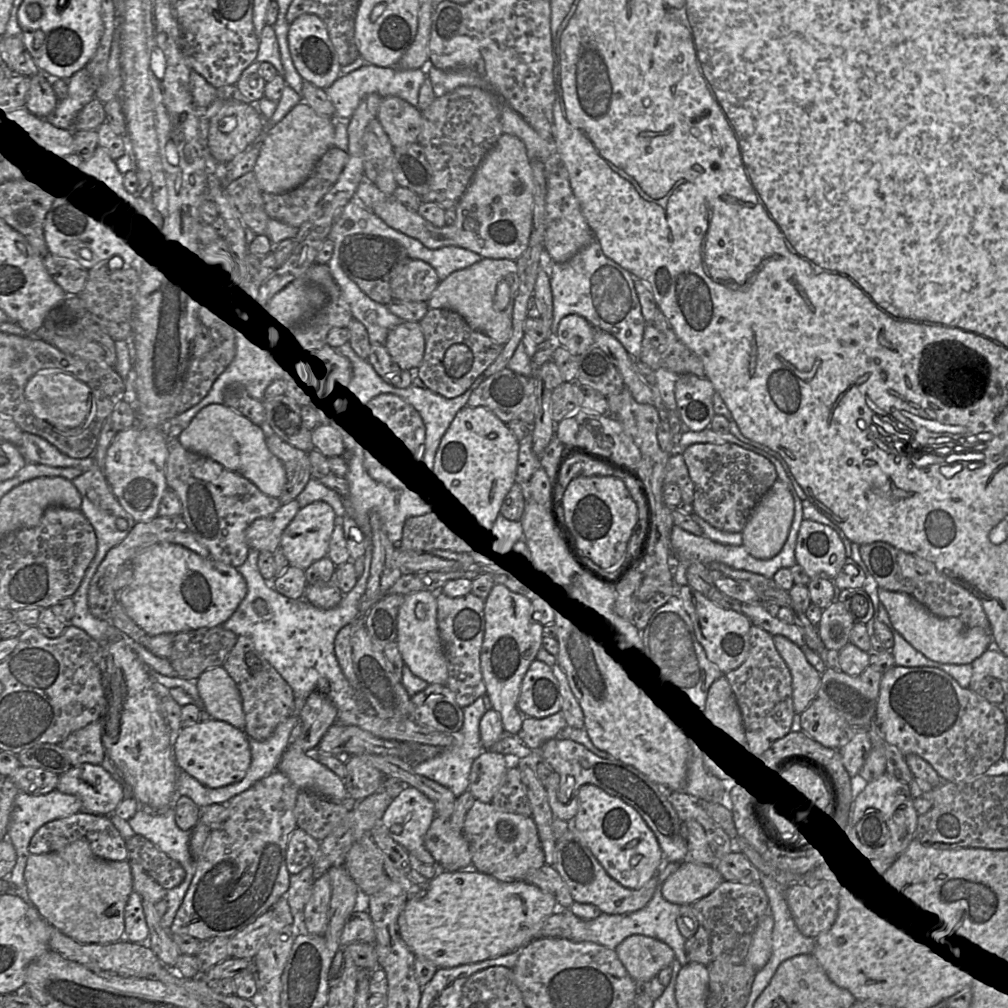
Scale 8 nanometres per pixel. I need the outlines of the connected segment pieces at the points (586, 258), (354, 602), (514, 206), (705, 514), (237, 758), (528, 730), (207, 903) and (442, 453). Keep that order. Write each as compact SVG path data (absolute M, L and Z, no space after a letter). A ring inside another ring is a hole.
M593 241L566 262L554 263L547 260L546 267L550 276L553 301L552 334L556 336L558 324L565 316L576 314L584 317L595 328L614 335L634 359L639 359L646 321L630 272L606 257L598 241Z
M366 544L364 572L355 587L344 594L342 601L332 609L320 609L304 598L290 599L276 591L272 583L262 577L258 568L260 552L250 549L246 561L238 567L247 584L247 594L236 611L226 620L223 628L237 636L249 637L256 650L278 671L292 688L295 697L306 699L312 692L324 693L337 708L337 721L344 725L357 725L358 712L376 715L369 703L354 689L344 676L335 654L335 638L346 625L351 624L360 615L359 605L366 592L372 564L372 545ZM263 599L267 604L267 613L259 615L254 602Z
M502 134L487 152L477 167L475 174L456 206L456 220L452 225L437 227L422 218L417 211L412 211L393 197L372 208L391 228L419 240L430 249L445 246L459 246L479 254L482 258L517 260L529 245L533 223L534 184L531 161L525 144L518 137Z
M694 443L682 455L694 483L693 511L724 532L742 532L760 499L777 480L775 467L766 457L734 443Z
M213 718L182 728L175 737L173 753L180 770L210 788L219 788L241 781L251 763L249 738L244 730Z
M561 712L542 719L524 717L517 736L531 750L540 749L546 741L555 738L566 726Z
M275 770L224 803L229 816L219 829L209 833L192 882L169 928L172 935L186 934L200 940L216 936L230 938L268 911L281 897L286 897L290 885L286 853L289 837L297 827L294 809L299 791L284 773Z
M465 406L455 416L444 434L435 461L435 482L441 502L448 506L476 546L484 546L484 539L501 516L503 501L517 482L519 441L508 428L486 407Z

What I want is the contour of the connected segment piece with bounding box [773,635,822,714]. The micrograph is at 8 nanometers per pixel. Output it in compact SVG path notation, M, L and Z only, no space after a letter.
M773 635L773 643L791 674L794 712L801 714L817 697L822 674L807 661L801 648L785 636Z

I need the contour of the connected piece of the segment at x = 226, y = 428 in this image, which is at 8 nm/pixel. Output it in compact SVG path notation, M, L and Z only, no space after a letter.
M224 404L202 408L178 436L181 445L192 452L220 463L251 481L267 496L280 498L286 485L283 463L269 450L262 428Z

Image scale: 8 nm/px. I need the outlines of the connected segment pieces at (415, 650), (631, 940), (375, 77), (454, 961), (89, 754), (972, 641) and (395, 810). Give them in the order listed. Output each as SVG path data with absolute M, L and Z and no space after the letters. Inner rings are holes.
M430 591L405 596L397 618L397 644L403 662L412 673L429 684L446 685L448 665L442 647L437 622L437 601Z
M634 934L625 938L616 948L618 958L634 981L657 977L661 969L671 965L675 959L674 951L664 942L653 937Z
M368 64L346 75L340 75L324 90L336 110L336 116L334 118L348 121L360 102L371 93L376 93L381 98L396 96L417 107L419 90L425 79L426 75L422 68L404 70L398 67L379 67Z
M474 868L439 871L421 895L409 897L398 918L399 934L416 957L425 957L438 968L482 962L521 950L538 936L542 921L554 913L555 897L526 881L503 882Z
M91 722L71 733L61 744L72 766L83 763L101 765L105 749L101 741L101 723Z
M878 587L878 595L880 602L884 605L889 615L893 627L916 650L933 661L946 664L968 664L982 655L989 647L993 647L990 625L989 631L985 631L982 628L968 627L957 617L938 617L932 614L925 606L918 603L913 597L903 592L888 591Z
M404 786L386 809L381 824L389 836L403 846L411 857L432 865L436 862L425 848L424 837L435 817L433 802L418 789ZM394 824L401 825L401 832L391 830Z

